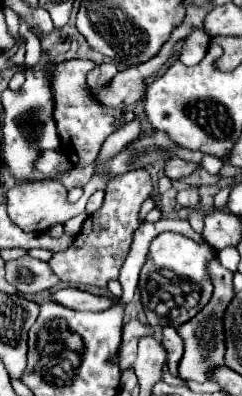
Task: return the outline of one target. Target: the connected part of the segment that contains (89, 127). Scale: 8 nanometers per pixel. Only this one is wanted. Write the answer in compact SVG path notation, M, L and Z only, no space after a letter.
M69 59L63 63L51 63L45 69L49 87L53 91L53 121L57 125L57 131L63 143L71 145L71 149L67 149L67 155L75 165L95 163L103 141L117 129L113 121L121 121L121 111L111 111L101 107L87 91L85 75L87 71L91 71L91 67L95 67L93 61Z

